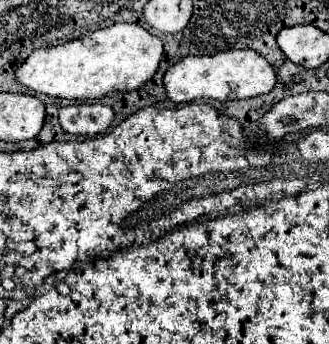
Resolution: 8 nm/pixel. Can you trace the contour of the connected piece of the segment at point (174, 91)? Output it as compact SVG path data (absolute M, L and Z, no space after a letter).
M242 49L242 51L224 51L216 55L204 57L186 57L174 63L164 75L164 89L166 95L174 103L188 103L194 99L250 99L272 91L276 83L276 73L272 65L256 51Z

